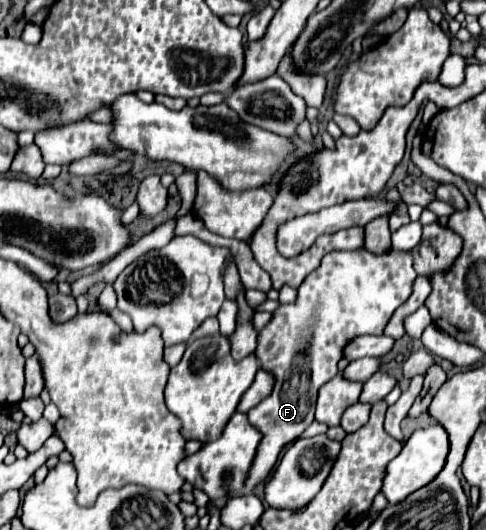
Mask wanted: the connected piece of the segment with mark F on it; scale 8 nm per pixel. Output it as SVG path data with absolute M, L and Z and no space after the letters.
M368 250L330 252L322 258L320 268L314 270L298 288L296 304L280 306L274 312L270 324L260 330L256 358L260 360L260 366L264 370L276 376L276 386L268 398L264 398L258 406L254 406L248 412L248 420L252 422L252 426L256 426L256 430L260 430L262 440L256 450L252 470L248 472L248 482L244 482L244 490L240 490L240 496L252 492L260 482L266 482L266 478L272 474L278 462L282 448L288 442L296 440L314 422L318 388L338 374L336 364L342 358L342 348L348 344L348 340L362 334L382 334L396 308L408 300L414 278L416 272L412 268L412 258L408 252L398 250L390 250L386 254L372 254Z

